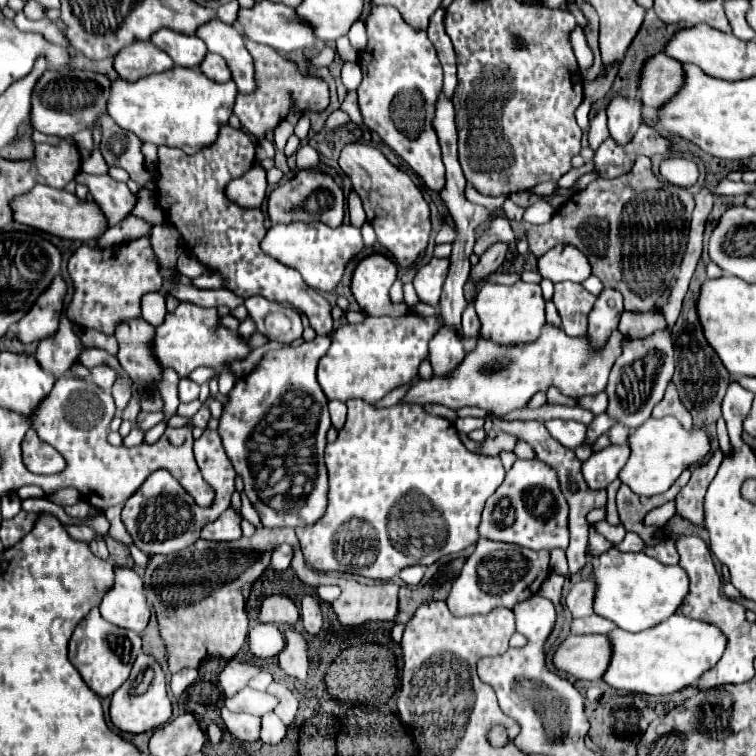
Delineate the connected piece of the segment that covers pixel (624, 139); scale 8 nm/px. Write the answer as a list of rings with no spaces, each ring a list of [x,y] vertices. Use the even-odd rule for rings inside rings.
[[[617,97],[609,103],[607,117],[611,139],[619,145],[625,145],[633,139],[635,131],[641,125],[641,103]]]

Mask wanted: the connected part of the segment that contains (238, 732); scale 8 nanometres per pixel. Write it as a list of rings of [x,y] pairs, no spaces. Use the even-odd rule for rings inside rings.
[[[221,709],[221,719],[225,723],[225,729],[239,741],[253,743],[259,739],[259,725],[261,725],[259,717],[249,715],[249,713],[231,713],[227,709]]]

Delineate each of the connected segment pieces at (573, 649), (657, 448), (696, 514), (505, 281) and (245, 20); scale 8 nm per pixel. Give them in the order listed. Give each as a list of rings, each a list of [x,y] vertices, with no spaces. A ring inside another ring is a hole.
[[[569,635],[555,651],[553,665],[577,679],[601,679],[609,665],[611,645],[607,635]]]
[[[661,417],[661,419],[647,419],[641,427],[631,431],[627,445],[631,449],[631,455],[625,463],[625,467],[619,473],[621,483],[625,483],[633,493],[637,495],[659,495],[665,493],[675,479],[691,467],[693,463],[701,463],[711,447],[709,447],[709,437],[703,429],[693,429],[685,431],[681,423],[673,417]]]
[[[719,449],[713,451],[713,455],[697,469],[693,469],[689,483],[679,491],[677,495],[677,513],[685,519],[689,519],[695,525],[703,523],[703,497],[707,491],[707,485],[715,477],[719,465],[723,461],[723,455]]]
[[[493,273],[487,279],[483,279],[483,281],[489,281],[489,283],[499,283],[499,285],[509,286],[517,283],[519,280],[521,280],[521,277],[517,273]]]
[[[271,1],[255,3],[251,9],[241,7],[239,13],[237,13],[237,23],[243,27],[243,37],[245,39],[255,41],[255,43],[269,45],[269,47],[273,47],[277,51],[285,51],[285,53],[289,53],[293,49],[313,47],[315,41],[317,41],[313,37],[311,27],[295,15],[295,9],[293,7],[279,5],[279,3],[271,3]]]

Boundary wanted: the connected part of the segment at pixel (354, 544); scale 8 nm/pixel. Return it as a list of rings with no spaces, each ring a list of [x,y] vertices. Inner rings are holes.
[[[351,399],[347,407],[345,427],[335,443],[325,447],[329,471],[325,515],[309,527],[295,527],[305,561],[317,571],[353,571],[361,577],[391,581],[405,567],[433,565],[443,555],[461,553],[473,545],[479,539],[477,525],[483,505],[505,477],[501,459],[469,453],[455,427],[443,417],[427,415],[421,405],[375,409],[361,399]]]

